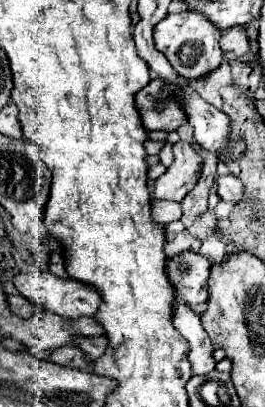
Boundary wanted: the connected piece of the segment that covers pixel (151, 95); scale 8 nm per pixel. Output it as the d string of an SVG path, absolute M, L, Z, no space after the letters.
M159 79L149 81L135 95L135 107L145 131L177 131L185 123L185 113L175 97L163 93L163 81Z

